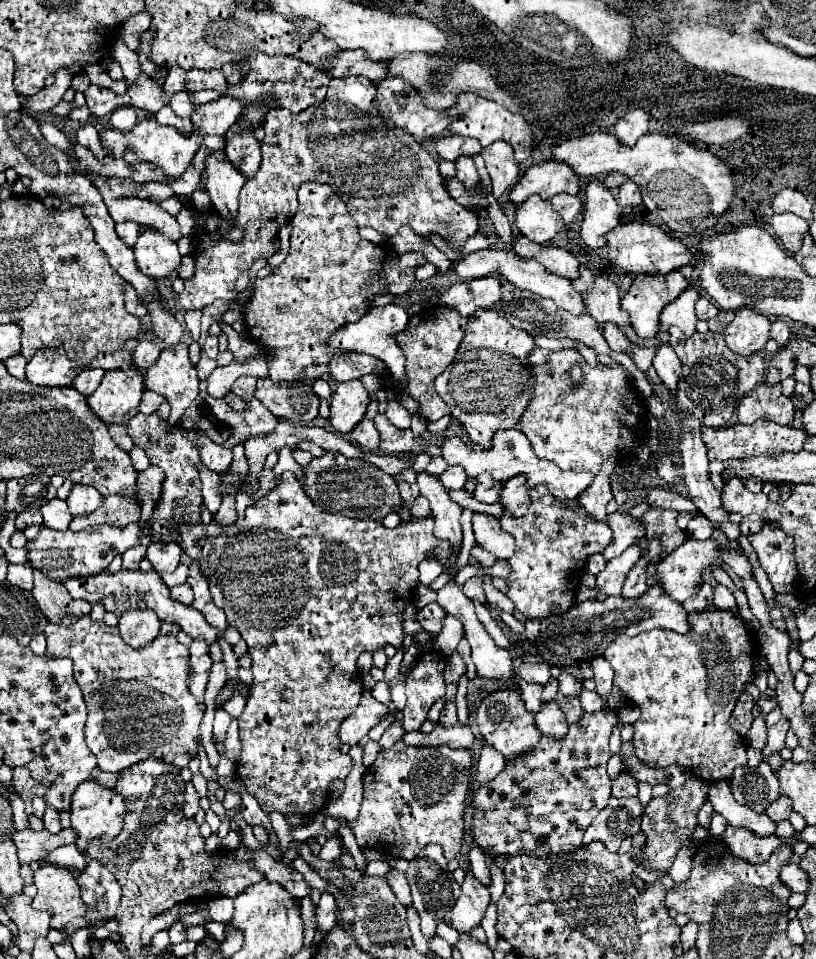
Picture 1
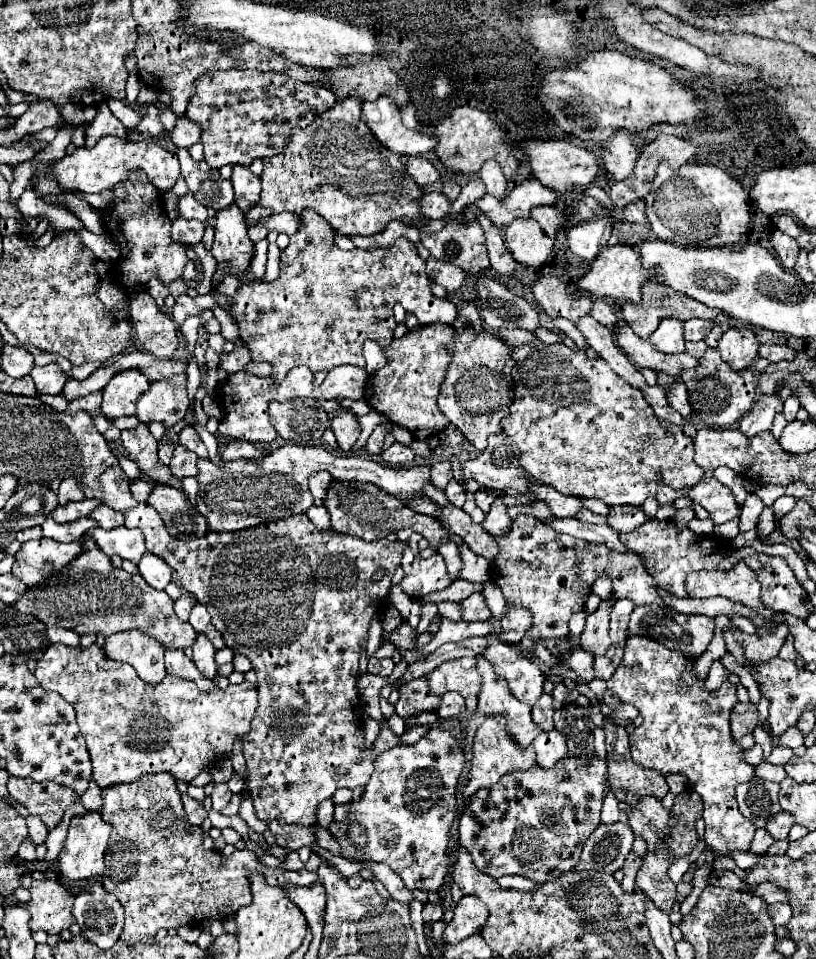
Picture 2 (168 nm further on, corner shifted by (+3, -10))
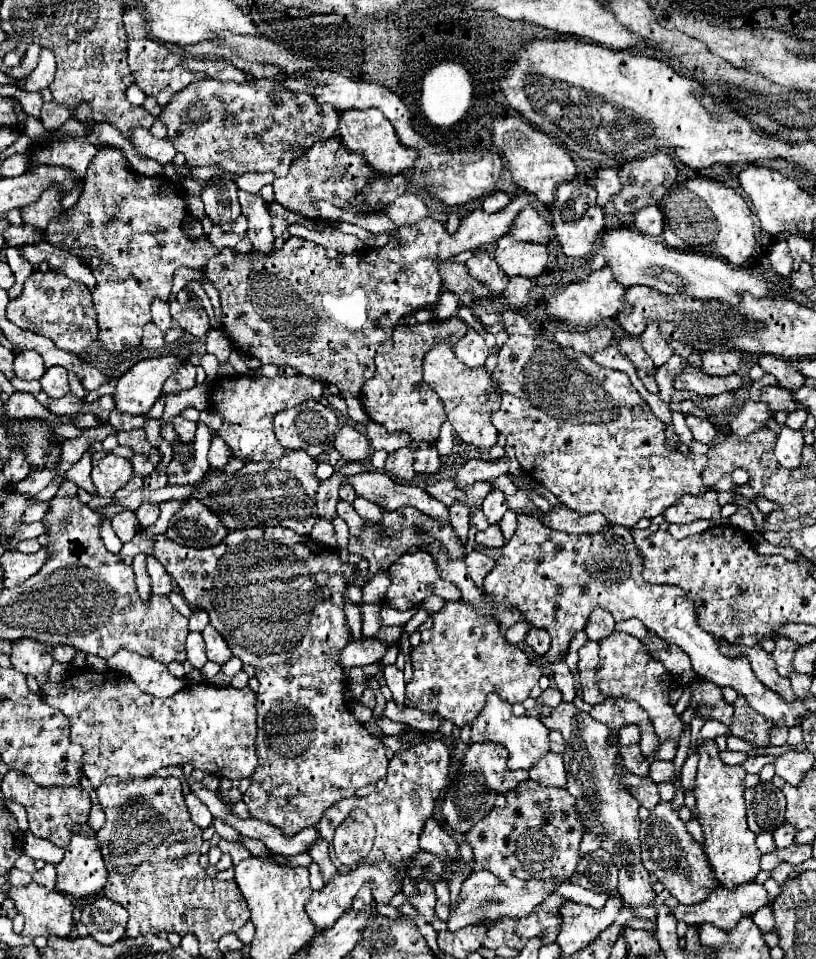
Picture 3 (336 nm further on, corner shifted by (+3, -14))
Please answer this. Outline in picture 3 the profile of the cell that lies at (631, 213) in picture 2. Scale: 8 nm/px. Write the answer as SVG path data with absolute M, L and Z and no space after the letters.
M651 205L651 207L645 207L645 209L637 211L635 213L635 227L641 233L659 237L663 233L663 215L661 215L659 207L657 205Z

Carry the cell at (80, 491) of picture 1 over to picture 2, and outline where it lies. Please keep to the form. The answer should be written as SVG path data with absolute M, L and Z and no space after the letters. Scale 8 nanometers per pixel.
M99 505L99 507L91 513L91 517L93 517L93 519L95 519L103 529L121 527L121 525L125 523L123 513L121 513L121 511L115 511L115 509L107 507L107 505Z

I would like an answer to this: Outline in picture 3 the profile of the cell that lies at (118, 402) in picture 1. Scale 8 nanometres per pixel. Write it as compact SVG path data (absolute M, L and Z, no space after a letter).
M187 351L165 355L157 359L143 359L119 377L113 393L115 409L129 415L145 415L153 403L161 397L161 387L181 361L187 359Z

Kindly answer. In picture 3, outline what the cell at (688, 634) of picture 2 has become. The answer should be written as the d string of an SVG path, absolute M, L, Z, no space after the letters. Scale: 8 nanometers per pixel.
M721 643L721 651L725 655L745 655L751 661L751 669L755 671L757 679L767 685L769 689L783 695L785 701L793 701L795 693L791 689L791 683L787 677L781 677L775 669L775 661L769 653L765 653L761 647L745 647L745 645L733 645L733 643Z

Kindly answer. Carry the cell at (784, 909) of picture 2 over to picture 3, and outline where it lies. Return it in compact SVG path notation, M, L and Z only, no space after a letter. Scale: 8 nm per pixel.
M767 905L765 909L759 909L755 915L753 915L753 921L757 923L757 927L767 933L767 931L773 931L775 929L775 913L773 909Z

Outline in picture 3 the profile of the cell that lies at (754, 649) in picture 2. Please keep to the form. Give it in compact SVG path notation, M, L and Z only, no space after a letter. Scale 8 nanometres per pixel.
M777 637L775 639L775 649L773 649L773 659L777 665L777 671L787 677L793 671L793 651L797 649L797 643L793 643L789 637Z

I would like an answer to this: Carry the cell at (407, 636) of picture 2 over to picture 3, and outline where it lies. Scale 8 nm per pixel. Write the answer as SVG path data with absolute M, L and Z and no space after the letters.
M361 639L361 641L351 641L343 651L341 651L341 665L345 669L351 669L355 665L365 667L371 663L377 663L387 649L395 643L385 643L381 639Z

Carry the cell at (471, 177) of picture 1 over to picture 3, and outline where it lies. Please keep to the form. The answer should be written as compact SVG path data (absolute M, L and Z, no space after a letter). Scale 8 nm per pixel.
M509 277L509 283L503 291L503 297L515 307L515 309L523 309L529 301L529 289L531 289L531 281L529 279L521 279L521 277Z

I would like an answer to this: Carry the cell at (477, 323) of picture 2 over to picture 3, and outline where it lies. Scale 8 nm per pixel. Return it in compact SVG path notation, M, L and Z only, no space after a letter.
M469 327L469 331L457 341L455 347L455 355L467 365L467 367L479 367L485 363L489 349L485 347L483 335L479 331L475 331L473 327Z

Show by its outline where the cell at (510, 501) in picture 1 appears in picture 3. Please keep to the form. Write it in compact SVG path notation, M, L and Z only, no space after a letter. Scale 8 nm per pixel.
M493 523L485 531L479 531L477 533L477 543L487 545L487 547L501 547L503 545L503 535L501 535L499 525Z

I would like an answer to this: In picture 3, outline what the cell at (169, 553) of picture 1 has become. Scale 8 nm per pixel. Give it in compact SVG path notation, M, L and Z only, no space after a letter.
M147 555L147 573L151 577L151 591L155 595L171 593L171 577L153 555Z

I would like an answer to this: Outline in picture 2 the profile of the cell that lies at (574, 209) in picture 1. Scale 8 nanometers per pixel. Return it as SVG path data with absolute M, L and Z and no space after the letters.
M535 207L535 209L531 209L531 217L541 225L541 229L549 237L555 237L559 227L563 225L563 219L555 207Z

